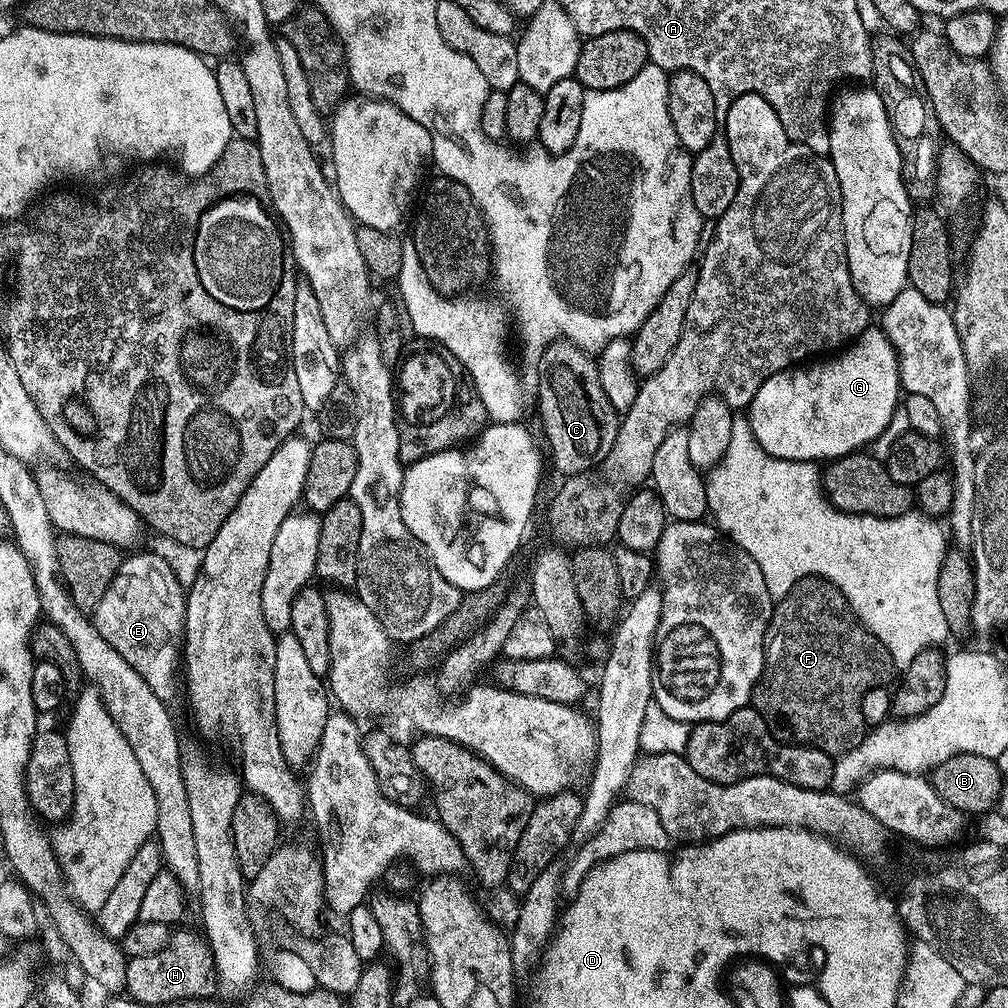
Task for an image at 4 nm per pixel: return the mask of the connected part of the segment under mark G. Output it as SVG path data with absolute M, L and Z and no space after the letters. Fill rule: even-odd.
M869 326L839 354L803 366L793 366L766 378L766 382L758 386L758 394L754 394L748 403L746 419L758 446L773 458L831 462L839 456L859 453L878 439L886 430L901 400L900 359L883 327Z

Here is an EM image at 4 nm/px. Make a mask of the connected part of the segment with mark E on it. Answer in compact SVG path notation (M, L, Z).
M140 552L137 556L125 555L120 562L118 574L110 582L106 594L102 594L102 602L98 602L94 613L94 623L98 634L138 670L142 682L158 694L158 698L165 702L171 701L178 684L178 649L184 643L184 602L186 599L185 585L180 585L176 572L168 568L168 564L160 556L152 552Z

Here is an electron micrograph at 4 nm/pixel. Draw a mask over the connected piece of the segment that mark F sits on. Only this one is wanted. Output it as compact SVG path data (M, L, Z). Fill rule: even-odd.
M804 576L795 588L775 601L768 634L764 637L764 669L752 691L750 704L762 714L776 739L817 748L827 756L839 758L864 741L862 694L871 688L891 685L897 672L890 650L860 622L848 599L823 576Z

